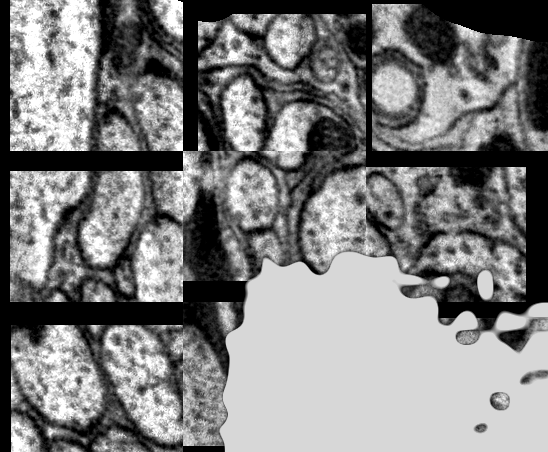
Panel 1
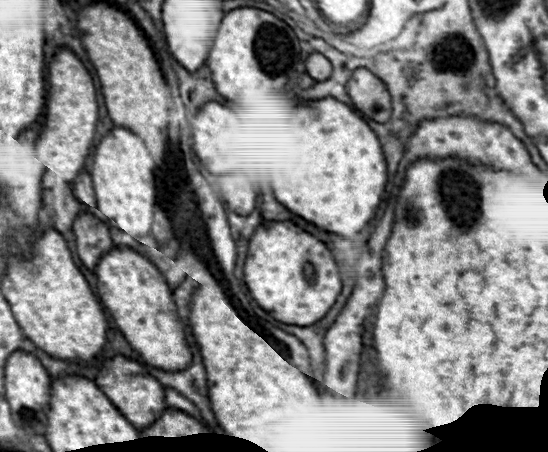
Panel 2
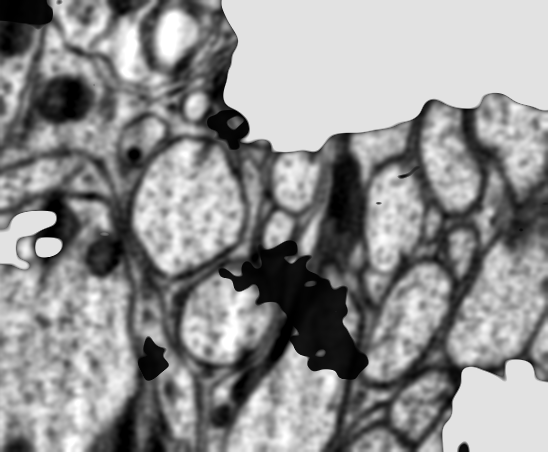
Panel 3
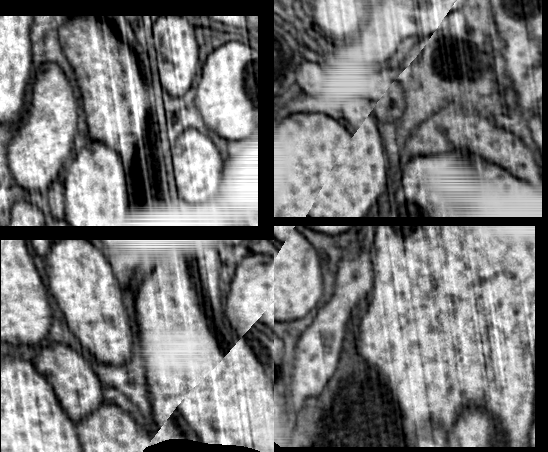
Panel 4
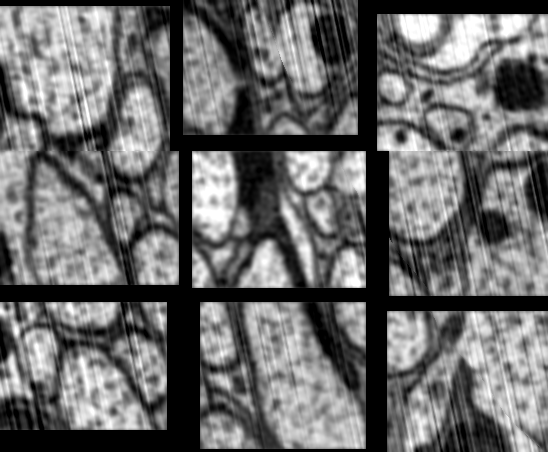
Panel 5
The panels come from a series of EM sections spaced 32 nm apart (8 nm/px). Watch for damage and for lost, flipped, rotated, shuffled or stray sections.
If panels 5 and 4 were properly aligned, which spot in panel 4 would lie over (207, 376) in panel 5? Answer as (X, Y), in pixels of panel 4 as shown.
(98, 368)

